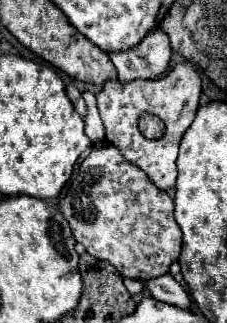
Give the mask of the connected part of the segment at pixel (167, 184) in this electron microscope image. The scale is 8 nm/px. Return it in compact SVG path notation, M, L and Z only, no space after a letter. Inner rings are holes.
M179 63L159 79L145 79L145 81L137 79L125 85L119 79L105 81L103 89L97 93L97 107L105 125L105 139L119 149L125 161L145 171L157 189L169 191L175 187L177 179L175 159L179 141L195 119L199 107L199 95L201 95L201 77L191 63ZM143 113L155 115L165 123L165 135L161 139L149 141L141 135L139 119Z

